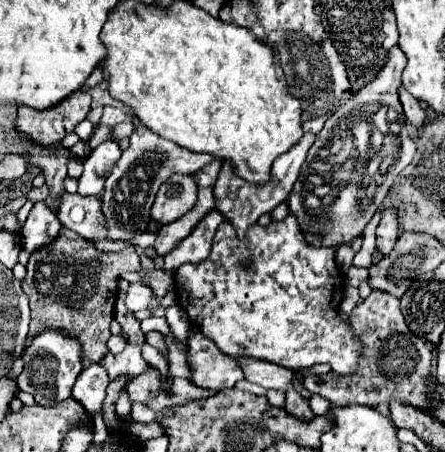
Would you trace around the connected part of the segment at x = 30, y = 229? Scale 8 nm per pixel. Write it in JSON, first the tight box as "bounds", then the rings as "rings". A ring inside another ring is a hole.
{"bounds":[22,201,62,253],"rings":[[[38,201],[24,227],[22,227],[22,247],[32,253],[36,247],[42,247],[42,245],[48,245],[58,233],[60,233],[62,225],[56,217],[56,213],[46,205],[46,201]]]}

